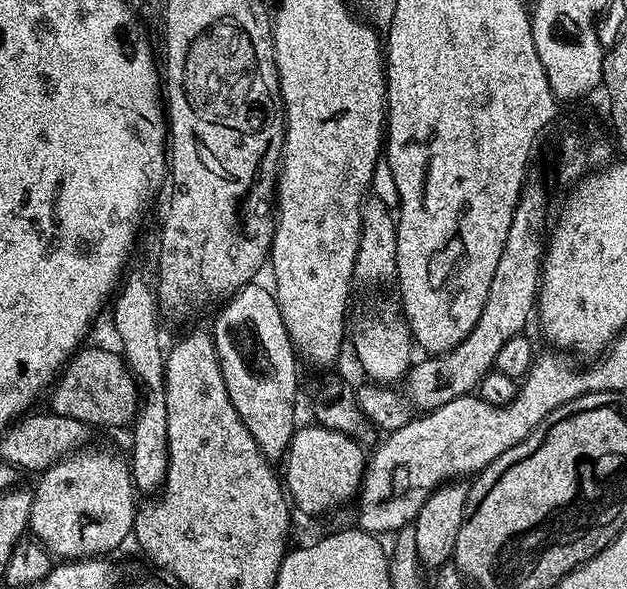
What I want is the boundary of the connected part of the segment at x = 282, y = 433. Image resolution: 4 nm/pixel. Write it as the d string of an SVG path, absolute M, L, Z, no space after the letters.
M248 284L221 302L222 310L214 321L212 336L232 407L236 407L262 454L278 463L285 458L294 438L299 358L284 327L277 299L267 286L265 289L258 284Z

